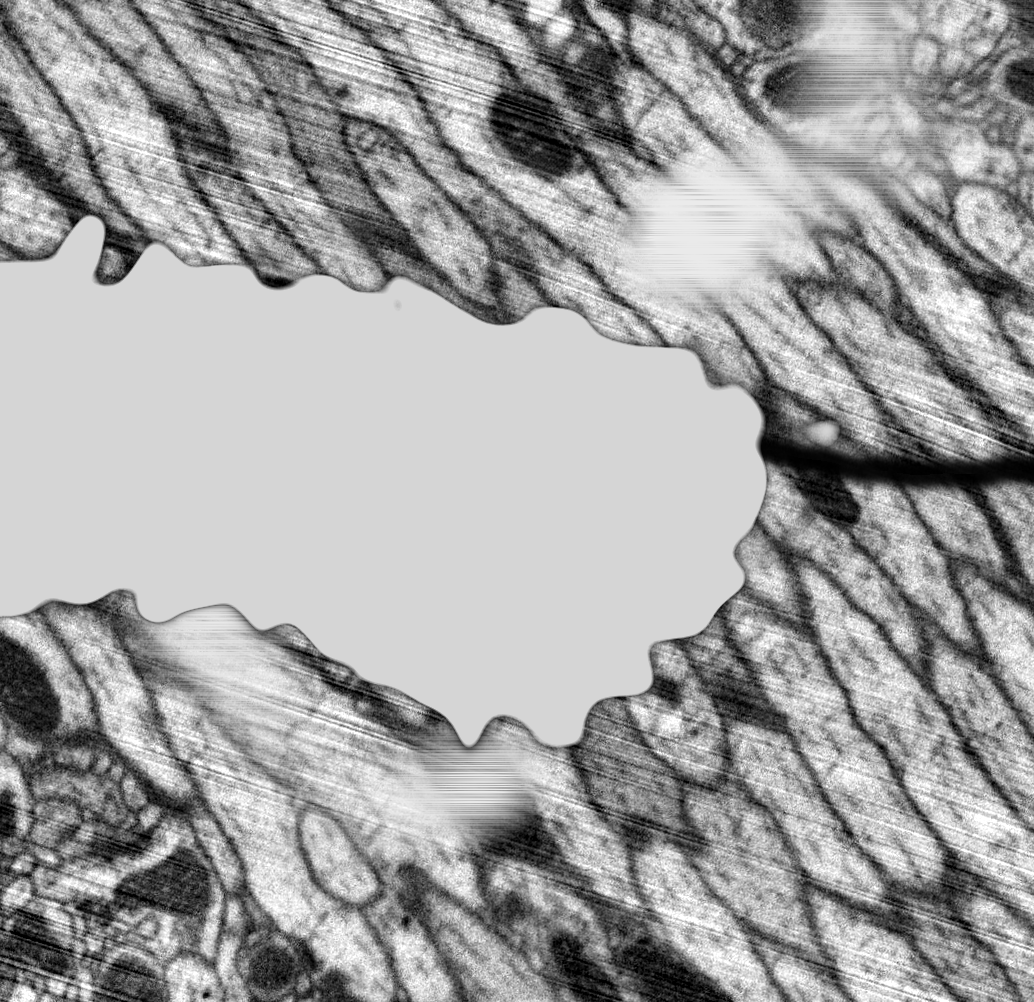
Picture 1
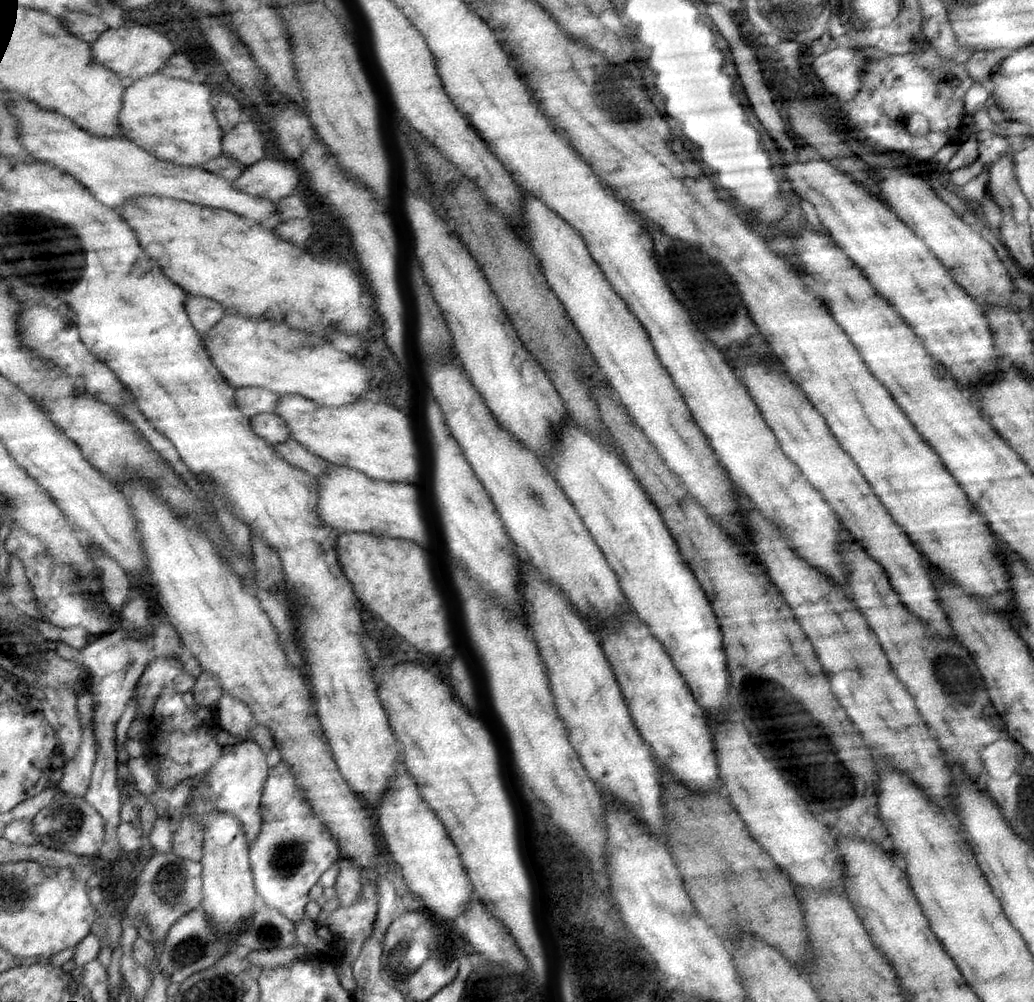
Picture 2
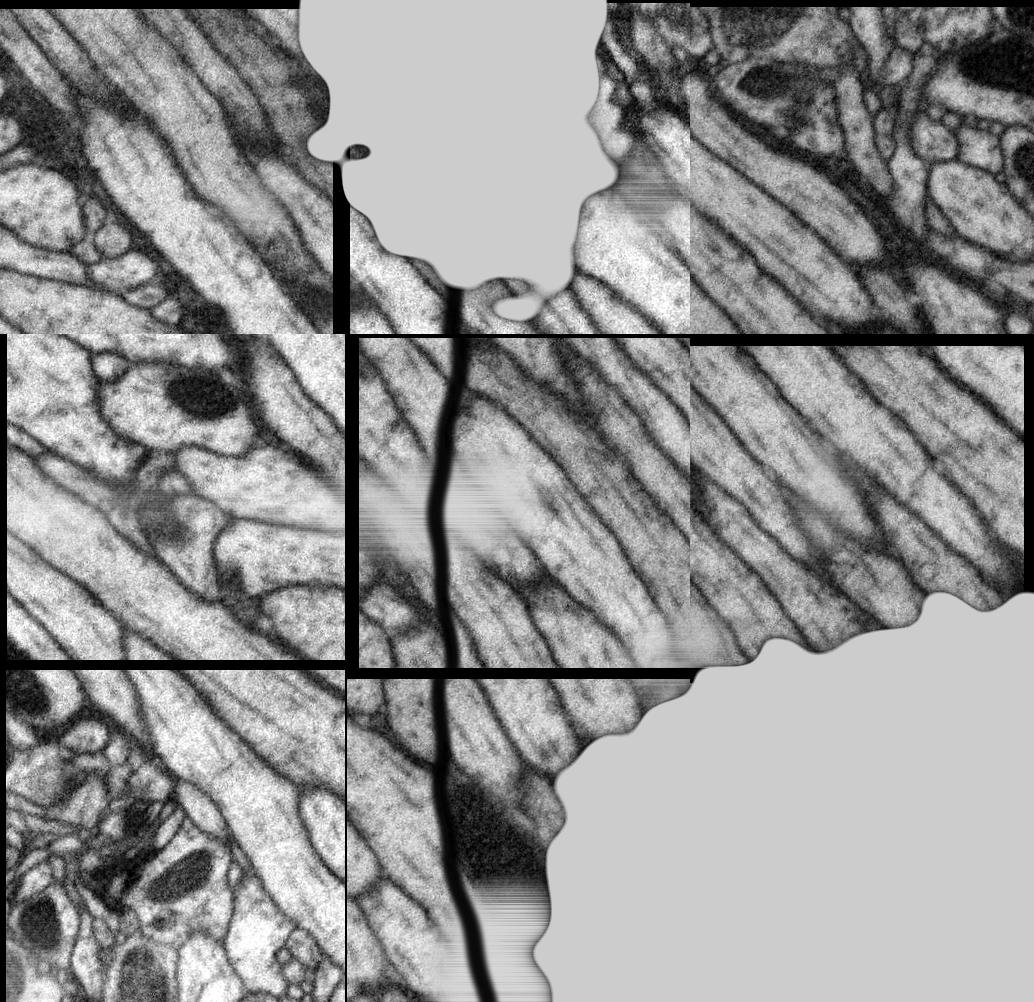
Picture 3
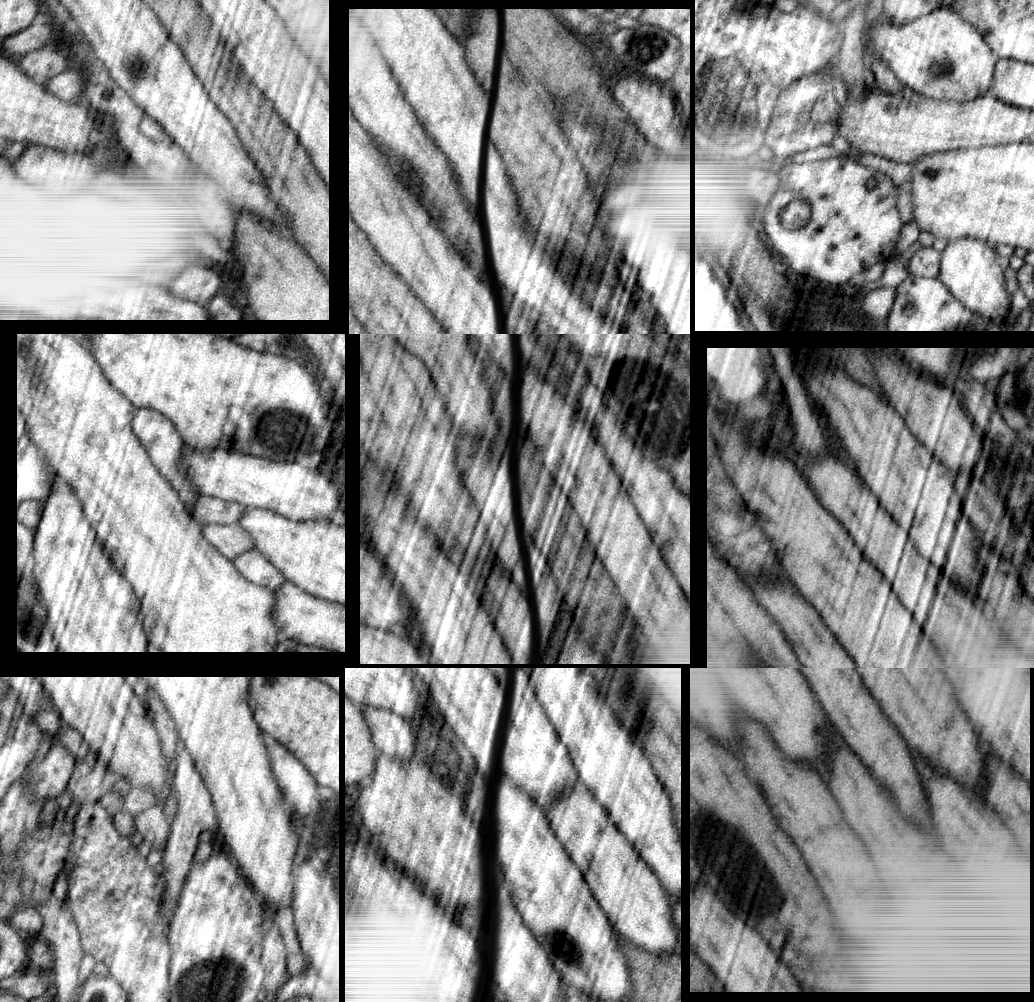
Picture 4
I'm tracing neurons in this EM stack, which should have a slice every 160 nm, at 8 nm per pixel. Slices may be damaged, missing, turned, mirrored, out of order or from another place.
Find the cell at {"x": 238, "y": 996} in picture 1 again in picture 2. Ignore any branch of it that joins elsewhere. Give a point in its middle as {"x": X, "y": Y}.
{"x": 293, "y": 849}

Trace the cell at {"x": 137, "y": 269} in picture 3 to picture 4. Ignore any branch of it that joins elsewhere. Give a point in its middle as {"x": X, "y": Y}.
{"x": 199, "y": 284}

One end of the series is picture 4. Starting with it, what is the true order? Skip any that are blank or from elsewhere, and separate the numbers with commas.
4, 2, 3, 1

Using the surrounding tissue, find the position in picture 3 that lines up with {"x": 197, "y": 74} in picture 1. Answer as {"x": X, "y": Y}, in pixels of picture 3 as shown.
{"x": 195, "y": 71}

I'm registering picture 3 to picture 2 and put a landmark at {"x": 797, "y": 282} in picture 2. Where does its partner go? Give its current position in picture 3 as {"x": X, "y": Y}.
{"x": 707, "y": 303}

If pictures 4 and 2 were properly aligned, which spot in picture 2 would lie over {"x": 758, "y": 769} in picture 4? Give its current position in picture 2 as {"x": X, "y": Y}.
{"x": 827, "y": 663}

